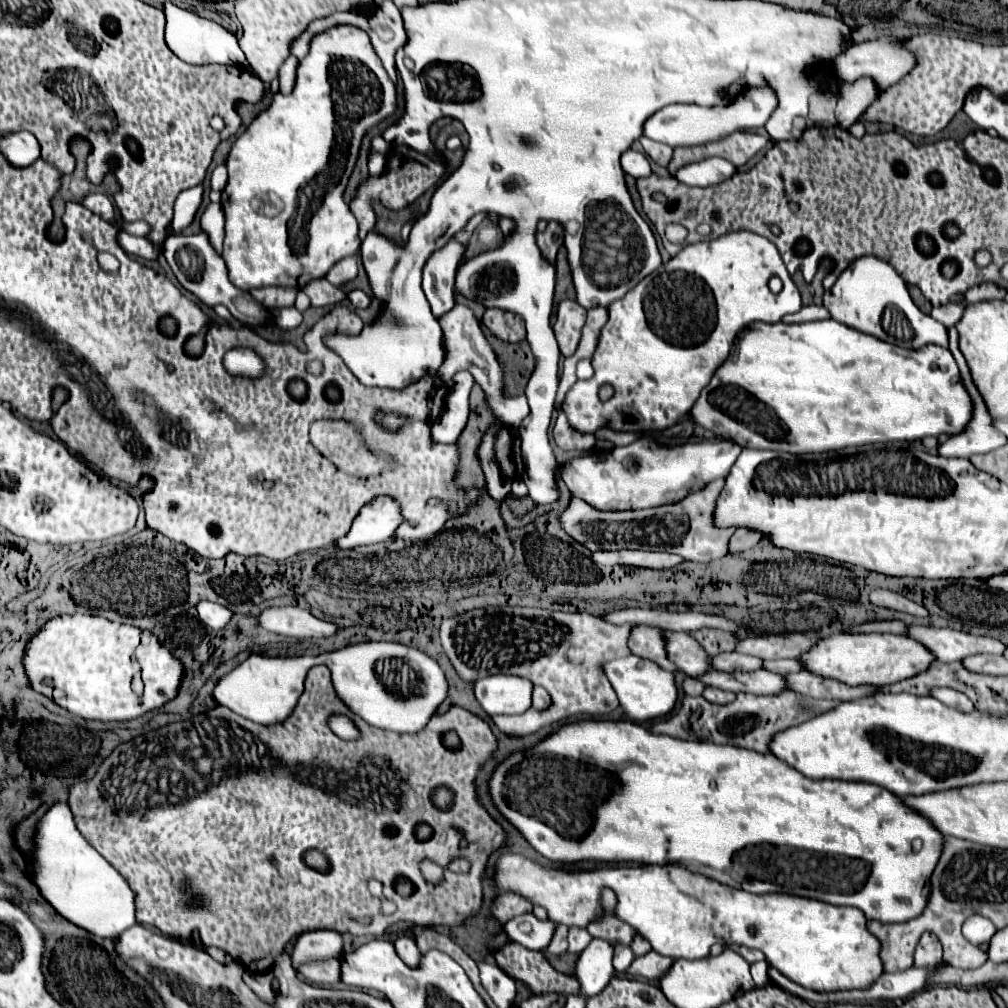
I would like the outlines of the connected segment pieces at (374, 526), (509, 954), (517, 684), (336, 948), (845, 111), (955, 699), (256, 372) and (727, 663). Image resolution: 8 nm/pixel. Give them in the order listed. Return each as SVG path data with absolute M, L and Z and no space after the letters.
M380 497L370 501L352 523L350 533L344 539L338 539L340 549L352 549L358 545L374 545L390 539L396 527L402 523L400 507L390 497Z
M510 943L496 951L496 963L510 977L524 981L532 993L576 993L576 977L554 971L540 951L530 951L518 943Z
M492 675L474 683L474 695L488 717L522 715L532 705L532 683L514 675Z
M310 931L300 935L294 951L292 951L292 965L294 969L304 961L312 959L338 959L342 955L342 935L336 931Z
M860 77L852 83L840 83L842 92L835 108L835 115L838 123L844 129L848 129L880 97L880 89L870 77Z
M936 687L930 691L936 699L940 699L942 703L946 703L948 707L954 707L958 711L972 711L974 705L970 703L970 699L966 699L966 695L962 695L960 691L954 691L954 689L948 689L948 687Z
M232 349L232 365L226 365L232 375L260 377L264 371L262 359L252 349Z
M732 651L732 653L720 653L712 657L712 665L718 671L754 671L754 669L762 669L764 661L760 657Z

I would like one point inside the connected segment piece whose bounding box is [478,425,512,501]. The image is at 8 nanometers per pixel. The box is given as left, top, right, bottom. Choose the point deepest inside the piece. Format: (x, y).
(498, 486)

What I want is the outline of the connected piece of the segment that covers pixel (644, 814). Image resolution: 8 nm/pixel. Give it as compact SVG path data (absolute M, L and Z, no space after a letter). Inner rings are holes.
M578 721L564 725L560 731L538 743L534 749L526 751L524 757L520 753L508 757L498 765L494 777L490 779L490 793L498 807L498 811L524 835L524 839L546 859L554 863L576 863L576 861L638 861L638 863L680 863L692 873L700 873L704 877L722 881L728 887L742 889L748 893L788 893L808 899L818 899L830 905L850 905L864 911L868 919L876 919L882 923L902 923L918 917L928 903L930 897L930 875L934 865L938 863L938 855L942 855L944 835L926 819L918 815L912 807L896 797L894 793L878 787L874 783L864 781L840 781L840 779L820 779L814 781L804 777L794 767L786 765L772 753L746 751L732 745L714 745L706 741L682 741L666 735L654 735L646 731L642 725L632 721ZM922 839L920 855L914 853L912 841Z

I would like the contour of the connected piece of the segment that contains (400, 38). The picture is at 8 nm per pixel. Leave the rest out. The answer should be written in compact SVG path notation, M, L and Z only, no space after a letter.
M384 1L382 7L378 7L372 15L364 15L364 13L356 13L356 11L350 11L350 13L334 13L326 19L318 19L318 21L312 21L310 27L306 29L306 33L292 43L292 53L298 57L298 59L304 59L306 57L306 51L310 49L310 39L314 39L314 35L320 35L322 31L328 31L330 27L338 27L342 23L350 23L362 31L366 31L370 35L370 41L374 43L374 51L378 53L378 57L382 59L382 65L386 67L386 73L390 75L390 79L394 79L396 83L396 77L398 77L398 71L396 71L396 63L394 63L394 53L406 43L406 31L404 31L404 23L402 23L402 15L400 11L396 9L396 5L392 1Z

